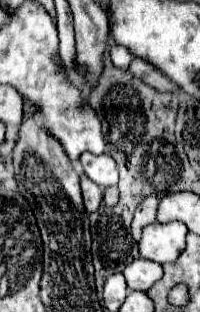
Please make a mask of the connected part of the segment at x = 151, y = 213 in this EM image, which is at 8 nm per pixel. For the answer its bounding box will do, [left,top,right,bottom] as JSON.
[131,194,159,240]

